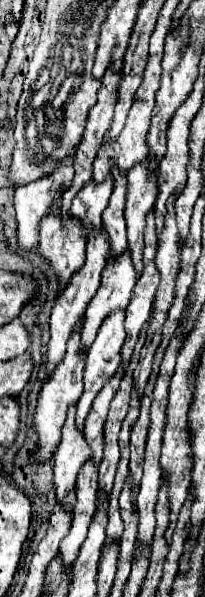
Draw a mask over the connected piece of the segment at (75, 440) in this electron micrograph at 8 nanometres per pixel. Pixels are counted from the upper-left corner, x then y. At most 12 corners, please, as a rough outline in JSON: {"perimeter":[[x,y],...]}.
{"perimeter":[[69,409],[53,455],[57,501],[75,505],[75,481],[91,457]]}

